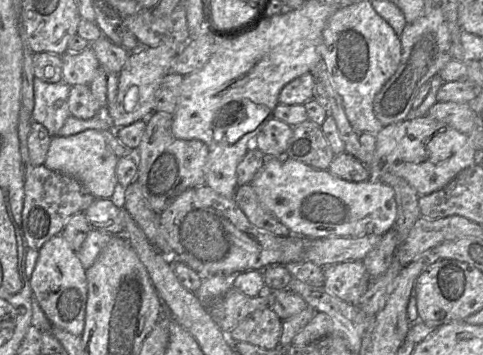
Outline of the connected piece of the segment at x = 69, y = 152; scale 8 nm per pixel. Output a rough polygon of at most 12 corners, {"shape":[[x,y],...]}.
{"shape":[[105,132],[52,136],[46,168],[115,199],[118,157]]}

